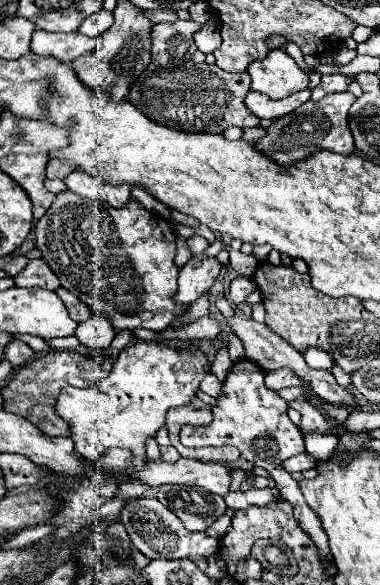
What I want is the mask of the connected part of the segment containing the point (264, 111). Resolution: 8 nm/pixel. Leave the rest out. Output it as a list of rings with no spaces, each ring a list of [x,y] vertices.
[[[304,89],[304,91],[298,91],[286,99],[280,99],[280,101],[274,101],[270,99],[268,95],[262,95],[262,93],[256,93],[256,91],[250,91],[248,97],[246,97],[246,107],[256,115],[260,117],[262,121],[274,121],[274,119],[280,119],[288,113],[292,113],[294,109],[298,109],[302,103],[306,103],[310,99],[310,89]]]

